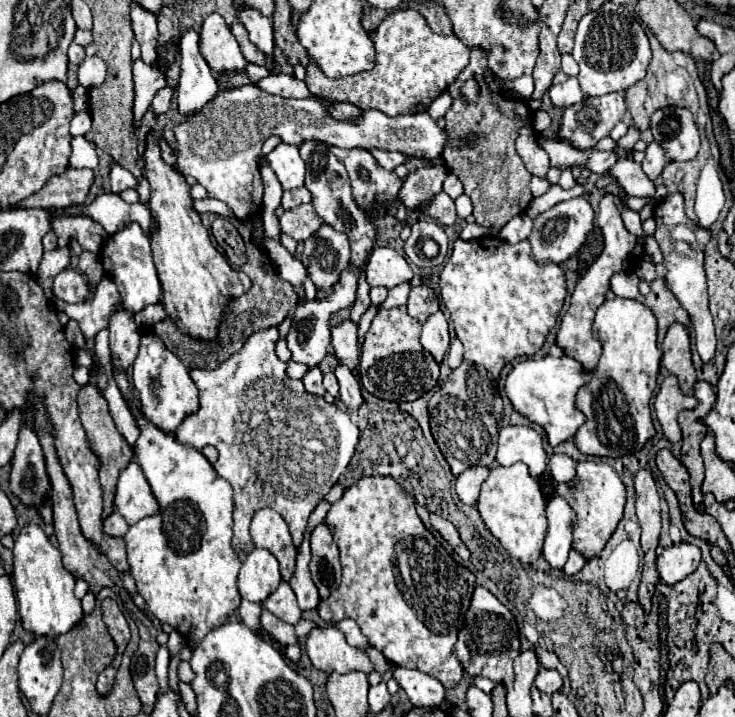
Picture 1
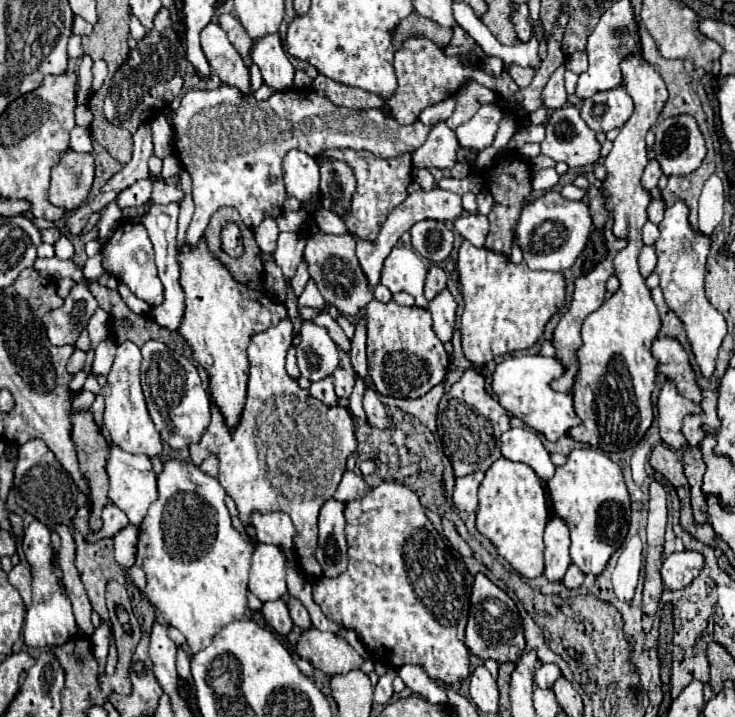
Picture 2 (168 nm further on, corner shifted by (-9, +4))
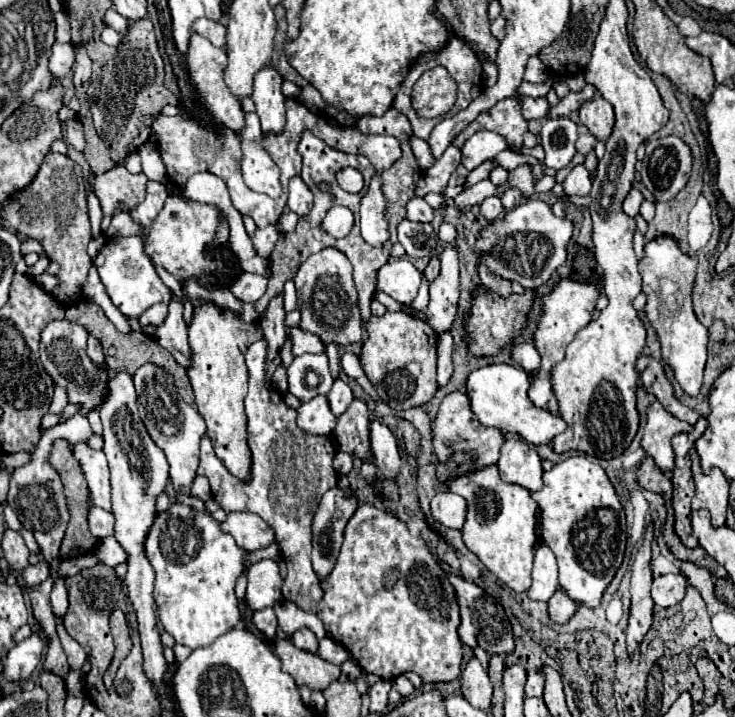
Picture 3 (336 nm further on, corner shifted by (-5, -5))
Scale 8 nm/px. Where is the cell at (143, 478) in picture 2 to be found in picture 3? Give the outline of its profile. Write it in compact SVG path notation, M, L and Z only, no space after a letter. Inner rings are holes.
M72 443L72 455L88 483L90 503L110 511L110 473L104 451L96 451L86 443Z

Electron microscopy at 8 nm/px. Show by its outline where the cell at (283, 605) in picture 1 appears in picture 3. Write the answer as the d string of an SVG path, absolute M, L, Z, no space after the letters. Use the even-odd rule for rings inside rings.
M298 629L292 635L292 643L302 651L308 651L308 653L314 653L314 655L318 653L318 639L310 629Z

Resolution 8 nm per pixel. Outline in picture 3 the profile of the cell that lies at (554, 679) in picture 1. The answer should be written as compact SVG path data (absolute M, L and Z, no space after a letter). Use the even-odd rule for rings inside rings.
M532 673L528 675L528 681L526 681L526 697L542 697L542 691L544 691L544 677L542 673Z

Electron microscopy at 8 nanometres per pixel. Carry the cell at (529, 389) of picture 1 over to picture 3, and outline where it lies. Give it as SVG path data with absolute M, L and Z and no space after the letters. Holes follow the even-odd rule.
M492 363L472 371L466 377L466 393L470 397L472 413L484 427L496 427L502 433L518 433L524 441L532 445L546 445L558 433L566 429L566 423L558 415L550 415L544 409L538 409L528 399L530 387L530 373L520 367L506 365L506 363Z

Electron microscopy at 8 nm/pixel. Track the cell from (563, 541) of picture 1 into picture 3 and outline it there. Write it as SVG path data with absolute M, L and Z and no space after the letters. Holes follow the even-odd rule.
M540 545L536 549L534 567L532 567L532 585L526 591L534 601L548 601L558 589L558 565L554 561L554 553Z

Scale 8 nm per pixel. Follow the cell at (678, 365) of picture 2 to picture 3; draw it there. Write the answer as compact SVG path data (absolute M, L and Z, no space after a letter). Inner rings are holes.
M640 357L636 361L636 371L640 375L640 381L642 381L646 393L654 395L668 413L672 413L674 417L678 417L678 419L682 419L690 425L694 425L700 419L700 415L696 411L692 411L692 409L684 407L682 403L678 403L678 399L674 397L672 385L666 379L664 365L660 361L656 361L652 357Z

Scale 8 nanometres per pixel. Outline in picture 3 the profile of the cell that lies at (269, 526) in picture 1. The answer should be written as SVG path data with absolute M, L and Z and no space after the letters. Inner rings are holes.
M228 513L220 529L232 535L236 545L244 551L264 549L274 543L274 531L256 513Z

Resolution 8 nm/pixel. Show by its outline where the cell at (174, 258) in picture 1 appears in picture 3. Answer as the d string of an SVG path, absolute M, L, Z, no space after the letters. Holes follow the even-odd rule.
M206 303L206 305L200 305L198 309L194 309L194 319L192 319L188 333L190 333L190 347L192 347L192 367L188 369L188 377L192 383L194 395L196 395L196 409L208 427L206 435L210 437L210 441L214 445L214 453L224 463L224 467L240 481L248 481L252 459L250 459L250 447L246 441L244 397L246 397L246 389L248 389L248 369L244 365L244 353L246 353L248 345L262 339L262 329L260 329L260 325L246 325L242 319L238 319L236 313L220 311L216 305Z

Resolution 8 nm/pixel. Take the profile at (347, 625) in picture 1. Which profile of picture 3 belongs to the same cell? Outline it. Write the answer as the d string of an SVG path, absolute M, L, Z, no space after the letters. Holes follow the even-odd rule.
M284 599L278 601L274 605L274 611L278 617L278 625L282 627L282 631L286 635L292 635L294 631L298 631L302 627L308 627L318 639L326 637L322 621L312 613L302 613L302 609L298 609L296 605L290 605L290 601L284 601Z

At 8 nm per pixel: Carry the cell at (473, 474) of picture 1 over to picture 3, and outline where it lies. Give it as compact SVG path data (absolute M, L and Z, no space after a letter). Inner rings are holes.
M438 491L430 501L432 519L448 529L462 529L466 519L466 501L456 493Z

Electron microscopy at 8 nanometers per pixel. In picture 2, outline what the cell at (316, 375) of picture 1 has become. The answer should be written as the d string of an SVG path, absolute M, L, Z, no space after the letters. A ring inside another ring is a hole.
M326 376L326 378L318 380L318 382L314 382L310 386L310 394L314 398L322 400L324 404L336 404L338 402L338 396L334 392L334 378L332 376Z

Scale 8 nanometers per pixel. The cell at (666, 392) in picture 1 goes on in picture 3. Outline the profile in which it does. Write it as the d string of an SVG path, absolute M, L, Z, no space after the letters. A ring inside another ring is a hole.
M654 401L648 407L648 417L646 417L646 427L642 435L642 449L646 451L648 457L656 461L656 467L662 473L670 473L674 467L674 451L670 445L670 439L678 433L690 433L694 429L686 421L676 419L674 415L666 413L658 401Z

